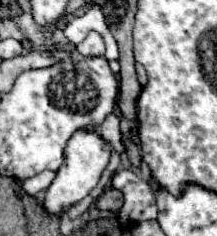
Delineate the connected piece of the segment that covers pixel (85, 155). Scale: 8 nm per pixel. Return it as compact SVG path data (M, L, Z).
M79 130L79 134L71 136L71 140L67 142L67 148L65 148L65 162L57 170L53 184L45 192L45 198L43 198L43 204L41 204L45 214L59 216L65 208L71 208L73 204L81 202L97 186L101 172L105 170L105 166L109 162L109 152L103 148L103 144L105 142L97 134L97 130L93 130L93 132Z

